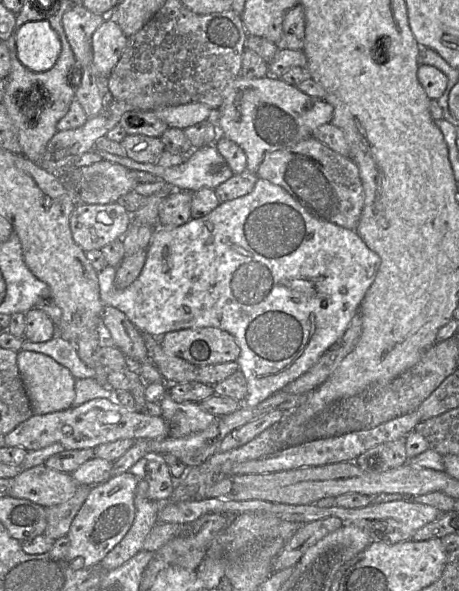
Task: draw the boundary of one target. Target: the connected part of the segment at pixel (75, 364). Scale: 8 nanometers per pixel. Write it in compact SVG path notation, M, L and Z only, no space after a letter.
M58 335L43 343L25 340L21 351L41 353L53 358L60 365L66 367L76 380L94 378L96 375L95 370L80 359L73 345Z

